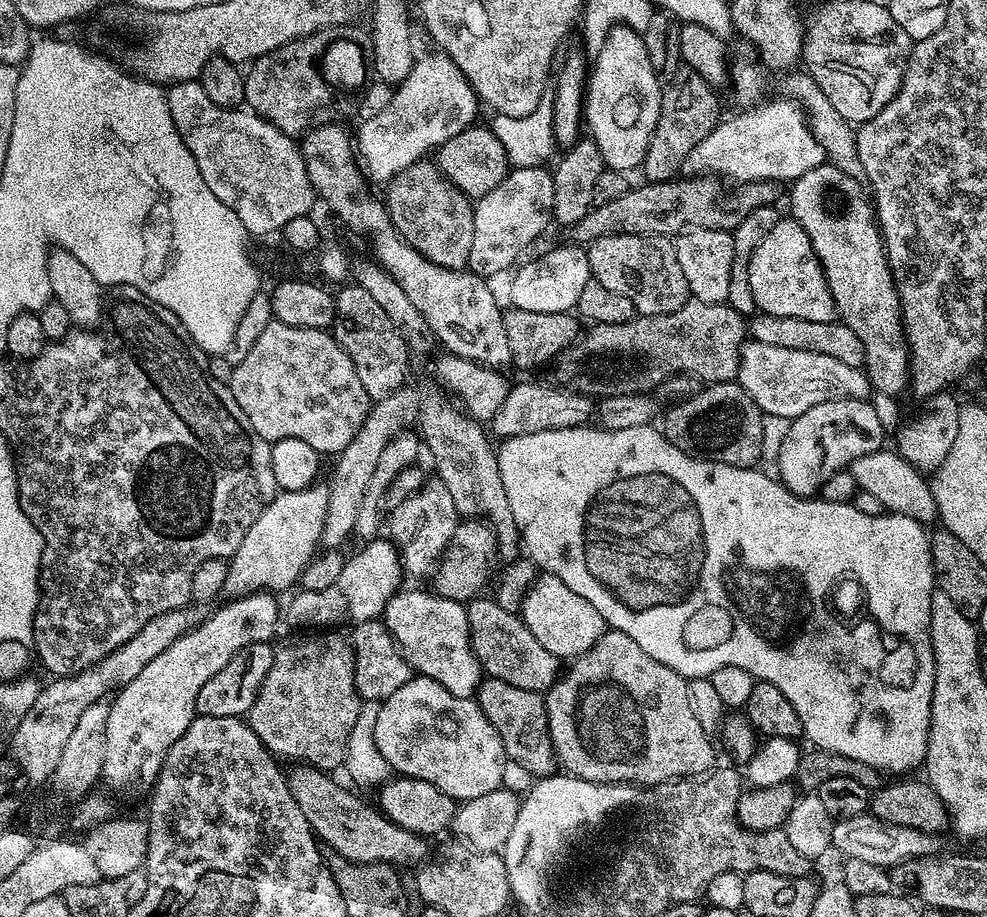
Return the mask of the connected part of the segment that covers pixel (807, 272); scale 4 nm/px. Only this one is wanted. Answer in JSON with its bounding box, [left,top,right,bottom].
[748,218,836,322]

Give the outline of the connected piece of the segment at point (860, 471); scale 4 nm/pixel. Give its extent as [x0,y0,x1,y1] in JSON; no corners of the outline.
[848,448,937,526]

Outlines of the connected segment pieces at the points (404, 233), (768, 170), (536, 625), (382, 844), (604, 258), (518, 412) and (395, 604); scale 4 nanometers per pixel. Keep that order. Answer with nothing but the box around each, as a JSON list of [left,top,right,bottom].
[[386,162,474,272],[682,98,825,185],[518,574,606,662],[286,768,429,870],[586,236,690,315],[490,383,594,438],[384,592,482,697]]

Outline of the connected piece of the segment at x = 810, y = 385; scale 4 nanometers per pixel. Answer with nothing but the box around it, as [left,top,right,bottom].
[736,340,873,421]

